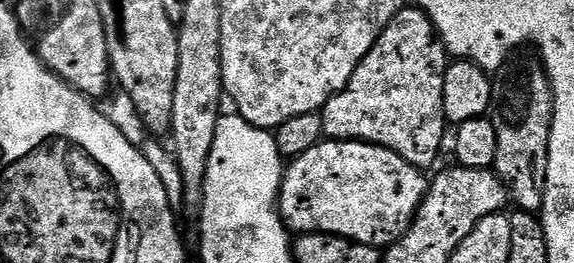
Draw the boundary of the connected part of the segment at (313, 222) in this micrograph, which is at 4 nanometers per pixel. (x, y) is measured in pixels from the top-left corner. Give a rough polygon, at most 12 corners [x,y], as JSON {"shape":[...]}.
{"shape":[[322,139],[288,162],[297,235],[401,240],[429,190],[382,145]]}

